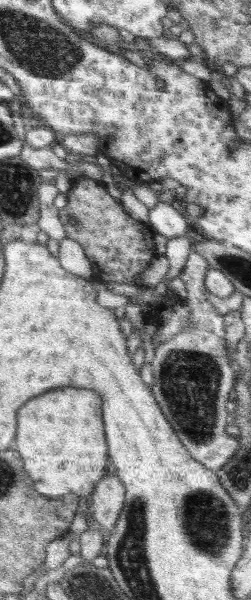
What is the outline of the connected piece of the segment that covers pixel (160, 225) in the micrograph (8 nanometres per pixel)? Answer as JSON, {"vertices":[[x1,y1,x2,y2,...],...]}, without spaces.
{"vertices":[[161,202,149,210,148,223,151,229,168,240,185,235,190,226,176,204]]}

